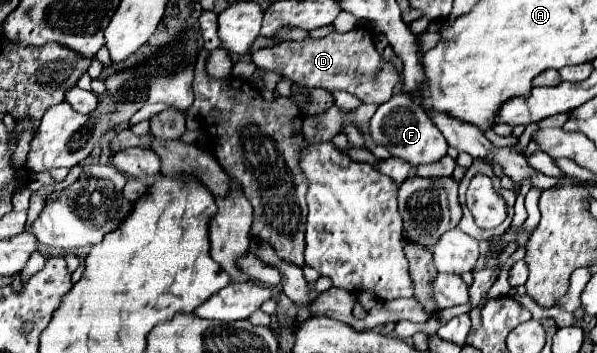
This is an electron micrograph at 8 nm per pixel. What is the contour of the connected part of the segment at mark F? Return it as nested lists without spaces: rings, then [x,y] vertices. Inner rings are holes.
[[[401,92],[393,96],[389,102],[381,104],[371,118],[371,138],[377,144],[383,144],[387,150],[391,150],[393,156],[411,162],[413,166],[421,164],[433,164],[441,160],[447,154],[447,142],[441,138],[441,132],[437,126],[433,126],[433,120],[427,118],[425,110],[419,106],[419,102],[413,100],[413,96]]]

